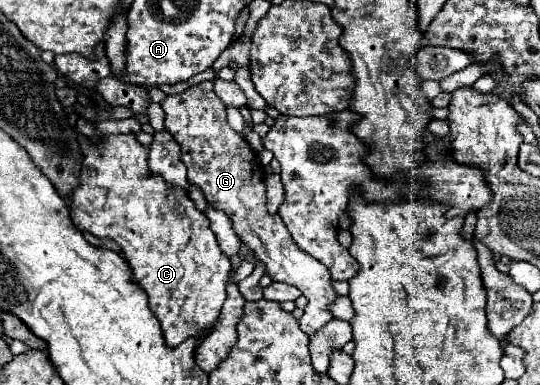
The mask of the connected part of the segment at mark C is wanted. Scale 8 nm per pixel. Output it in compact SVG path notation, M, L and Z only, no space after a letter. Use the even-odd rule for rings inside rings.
M133 133L102 135L98 142L85 136L78 137L83 161L79 173L79 187L73 191L69 203L71 219L79 231L89 231L99 239L113 239L127 263L133 267L135 281L147 291L149 307L161 323L165 343L177 347L189 337L201 337L207 327L215 323L221 305L227 299L227 281L231 261L221 253L209 219L195 209L189 195L181 189L171 189L159 175L149 171L147 147L143 147Z

